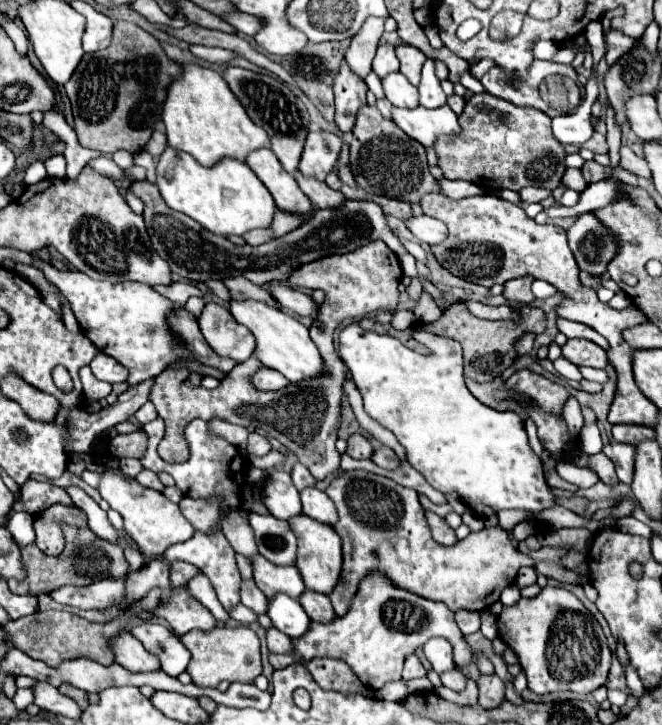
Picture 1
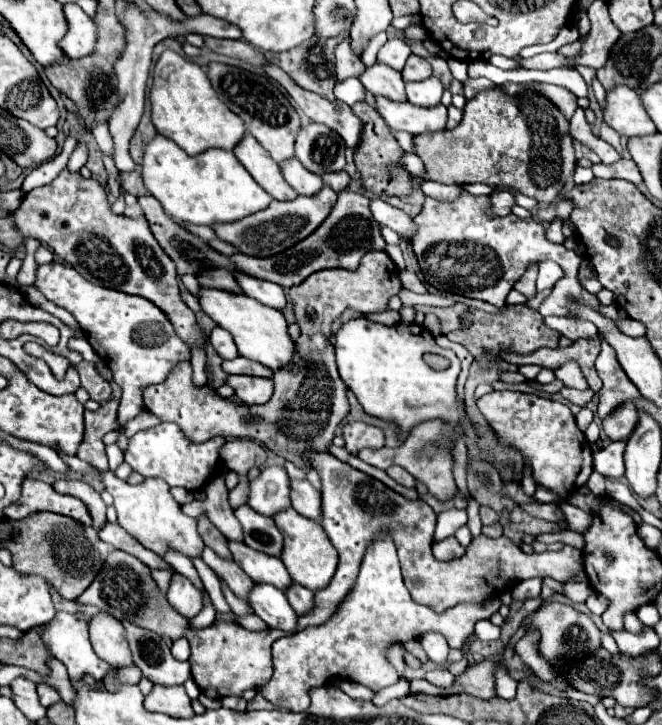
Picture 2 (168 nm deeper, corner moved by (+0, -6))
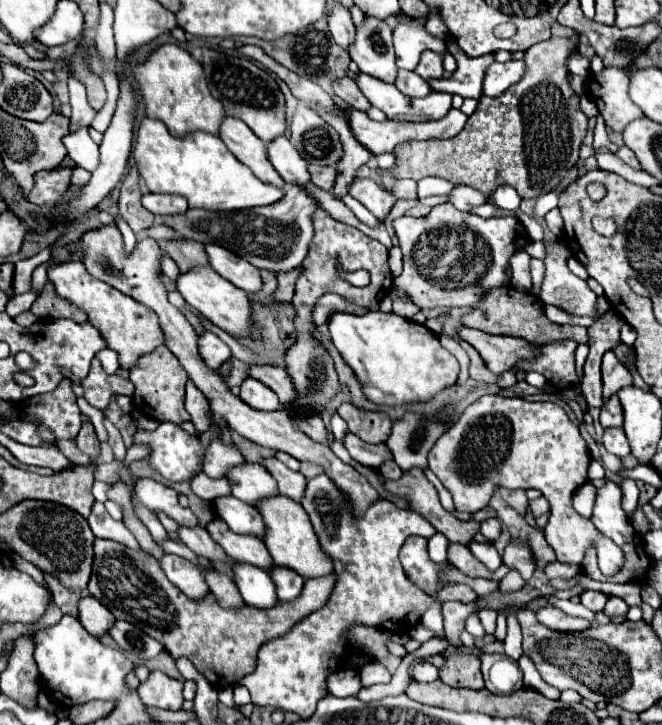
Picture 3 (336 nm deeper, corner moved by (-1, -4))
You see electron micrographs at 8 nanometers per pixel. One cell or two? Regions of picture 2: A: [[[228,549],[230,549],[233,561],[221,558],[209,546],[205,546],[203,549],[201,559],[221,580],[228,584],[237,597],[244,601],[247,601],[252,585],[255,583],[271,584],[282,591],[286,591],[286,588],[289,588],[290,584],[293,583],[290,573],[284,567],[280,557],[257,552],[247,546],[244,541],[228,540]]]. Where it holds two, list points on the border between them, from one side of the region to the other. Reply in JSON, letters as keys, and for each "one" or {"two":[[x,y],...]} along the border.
{"A":{"two":[[233,560],[244,572],[255,582]]}}

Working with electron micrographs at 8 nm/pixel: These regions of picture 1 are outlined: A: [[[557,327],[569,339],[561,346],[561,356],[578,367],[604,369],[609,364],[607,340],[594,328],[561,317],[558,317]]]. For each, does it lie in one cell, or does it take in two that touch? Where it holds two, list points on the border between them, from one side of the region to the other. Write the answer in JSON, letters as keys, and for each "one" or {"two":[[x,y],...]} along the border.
{"A":{"two":[[569,339],[589,339],[606,351]]}}

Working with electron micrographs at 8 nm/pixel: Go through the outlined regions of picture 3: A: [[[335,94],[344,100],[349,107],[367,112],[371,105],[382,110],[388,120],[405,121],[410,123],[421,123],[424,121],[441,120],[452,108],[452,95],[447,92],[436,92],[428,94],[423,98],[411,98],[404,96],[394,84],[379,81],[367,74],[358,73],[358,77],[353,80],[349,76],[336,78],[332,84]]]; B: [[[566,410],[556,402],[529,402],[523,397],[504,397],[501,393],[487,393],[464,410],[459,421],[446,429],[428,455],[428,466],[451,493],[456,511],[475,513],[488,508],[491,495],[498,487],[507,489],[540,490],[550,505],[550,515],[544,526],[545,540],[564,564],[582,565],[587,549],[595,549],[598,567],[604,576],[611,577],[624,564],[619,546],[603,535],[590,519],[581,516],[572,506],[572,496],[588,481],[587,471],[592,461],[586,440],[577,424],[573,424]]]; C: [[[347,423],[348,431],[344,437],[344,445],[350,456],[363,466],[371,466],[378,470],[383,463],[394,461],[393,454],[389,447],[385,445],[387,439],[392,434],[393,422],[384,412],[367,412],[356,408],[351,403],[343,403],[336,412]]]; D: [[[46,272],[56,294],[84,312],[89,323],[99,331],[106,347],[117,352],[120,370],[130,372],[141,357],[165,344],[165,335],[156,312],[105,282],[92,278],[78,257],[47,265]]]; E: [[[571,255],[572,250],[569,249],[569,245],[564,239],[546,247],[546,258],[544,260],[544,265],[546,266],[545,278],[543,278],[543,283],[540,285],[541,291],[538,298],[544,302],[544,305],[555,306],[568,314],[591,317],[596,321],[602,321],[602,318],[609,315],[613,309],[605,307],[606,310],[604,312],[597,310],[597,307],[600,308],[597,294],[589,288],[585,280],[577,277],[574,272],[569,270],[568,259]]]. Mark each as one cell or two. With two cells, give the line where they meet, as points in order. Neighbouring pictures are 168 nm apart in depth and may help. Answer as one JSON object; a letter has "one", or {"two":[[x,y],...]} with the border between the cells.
{"A":{"two":[[356,79],[360,91],[371,104]]},"B":"one","C":{"two":[[348,431],[369,443],[384,443]]},"D":"one","E":"one"}

